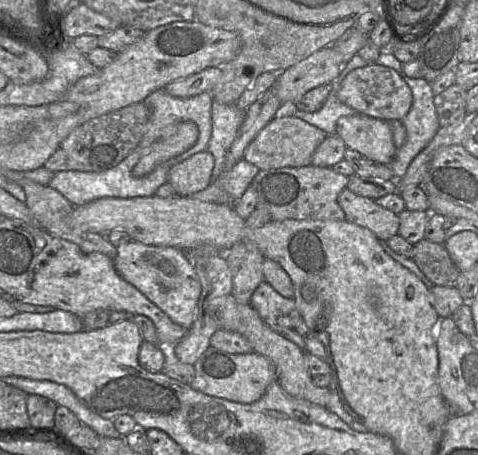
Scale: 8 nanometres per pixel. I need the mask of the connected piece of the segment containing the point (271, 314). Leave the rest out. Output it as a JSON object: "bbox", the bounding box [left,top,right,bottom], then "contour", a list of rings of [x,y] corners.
{"bbox":[249,281,303,334],"contour":[[[263,281],[253,292],[249,303],[260,315],[262,320],[273,330],[280,334],[295,332],[296,326],[303,321],[294,298],[285,298],[271,285]]]}

